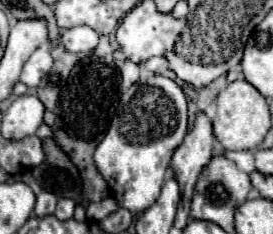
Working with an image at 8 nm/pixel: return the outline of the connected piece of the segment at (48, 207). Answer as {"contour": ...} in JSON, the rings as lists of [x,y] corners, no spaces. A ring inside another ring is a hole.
{"contour":[[[37,189],[37,203],[35,203],[35,215],[43,217],[43,215],[53,215],[55,207],[57,207],[57,195],[45,189]]]}

